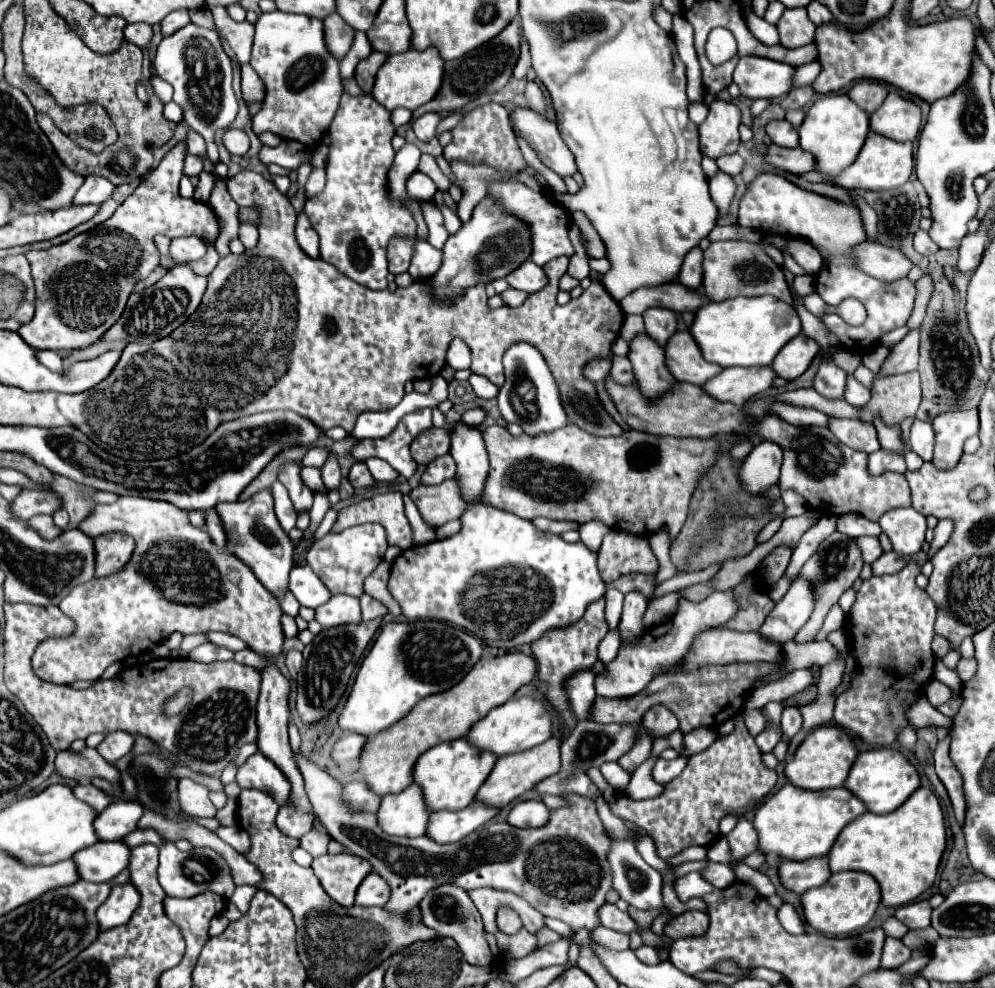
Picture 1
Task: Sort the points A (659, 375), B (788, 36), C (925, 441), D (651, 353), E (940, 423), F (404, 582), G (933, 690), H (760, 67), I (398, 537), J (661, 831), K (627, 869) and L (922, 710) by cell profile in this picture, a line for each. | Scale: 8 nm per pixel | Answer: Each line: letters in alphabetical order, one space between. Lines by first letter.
A D
B
C
E
F
G
H
I
J
K
L

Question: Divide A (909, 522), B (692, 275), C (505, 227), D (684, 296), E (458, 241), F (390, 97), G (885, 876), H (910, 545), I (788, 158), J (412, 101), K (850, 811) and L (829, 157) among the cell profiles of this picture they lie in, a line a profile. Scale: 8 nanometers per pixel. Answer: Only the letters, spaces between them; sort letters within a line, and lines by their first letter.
A H
B
C E
D
F J
G
I
K
L

